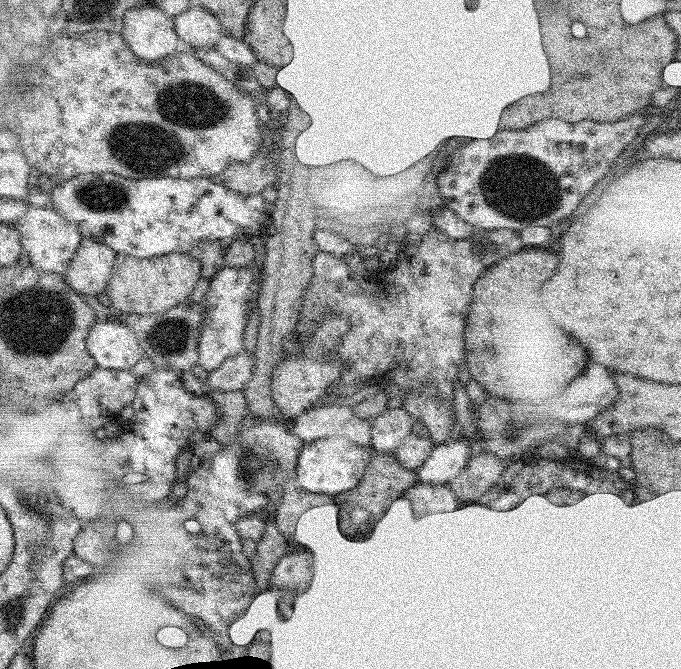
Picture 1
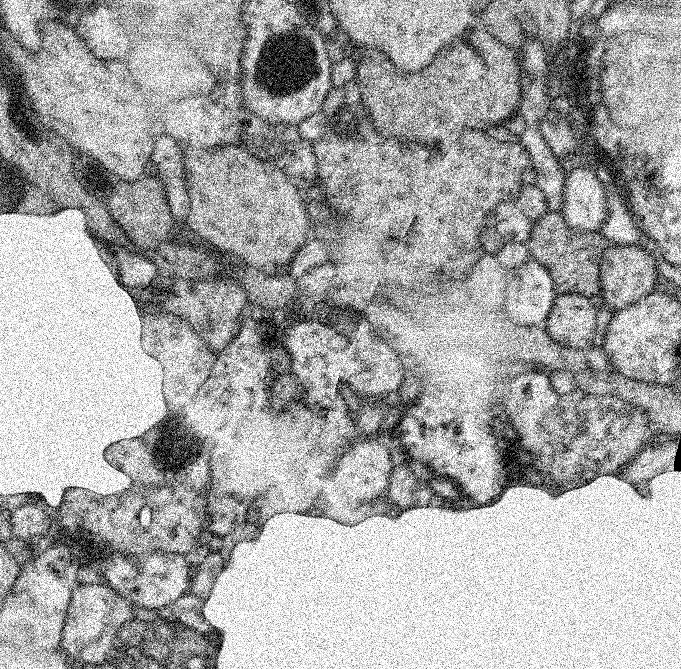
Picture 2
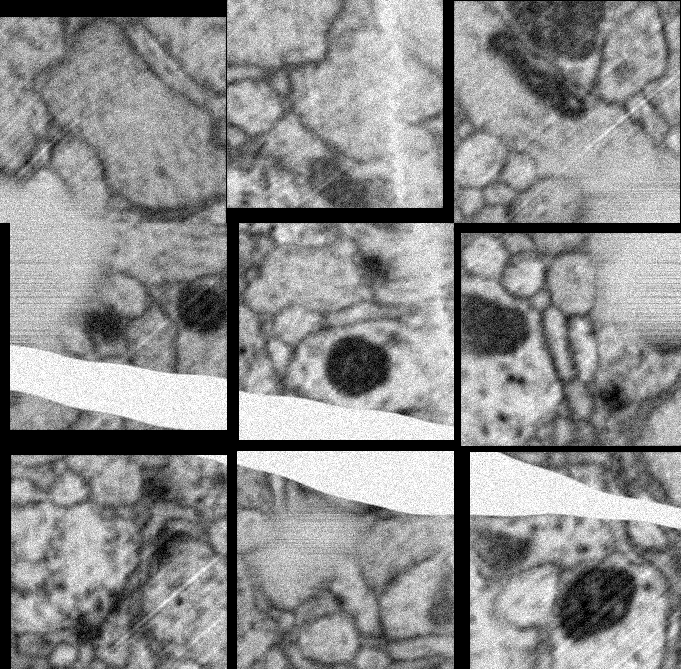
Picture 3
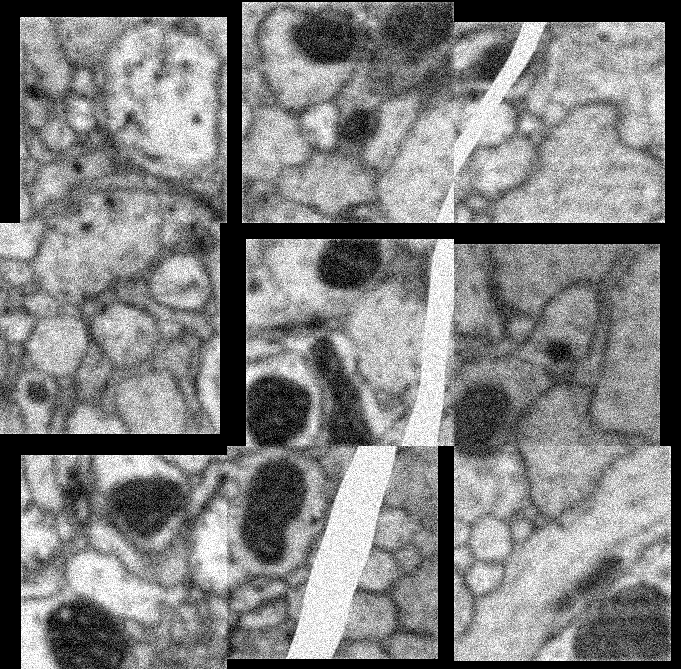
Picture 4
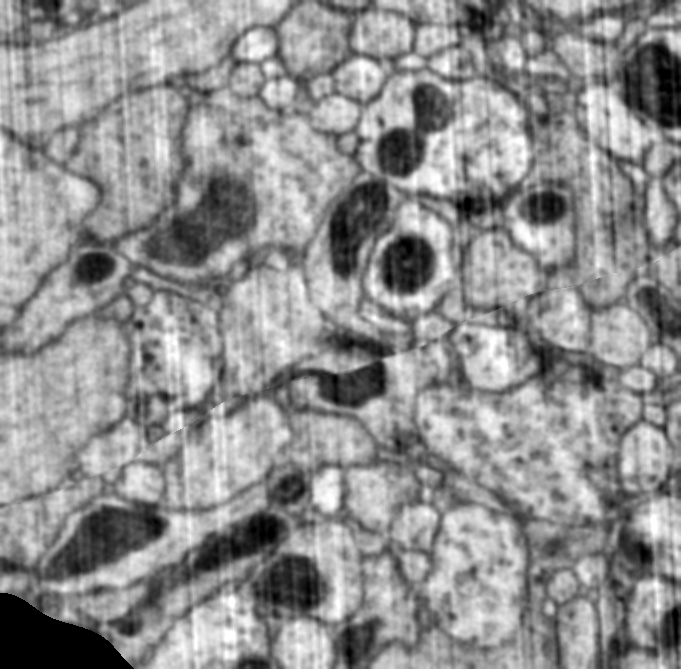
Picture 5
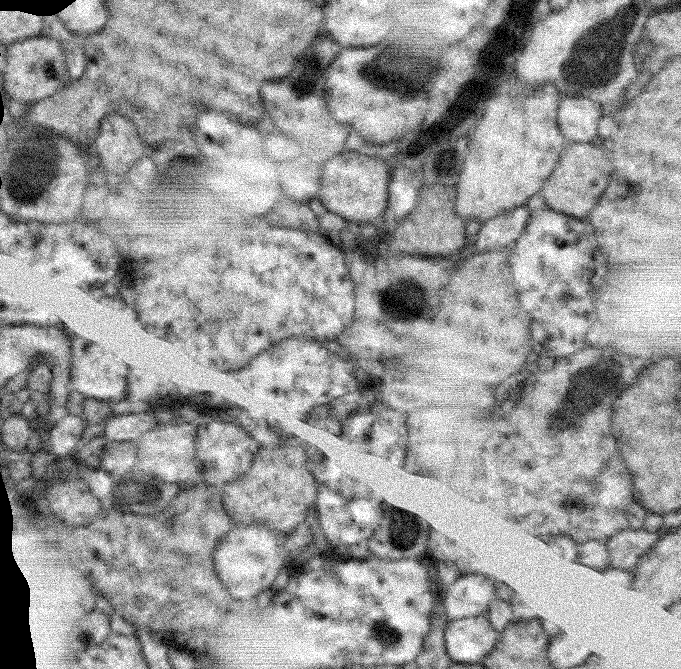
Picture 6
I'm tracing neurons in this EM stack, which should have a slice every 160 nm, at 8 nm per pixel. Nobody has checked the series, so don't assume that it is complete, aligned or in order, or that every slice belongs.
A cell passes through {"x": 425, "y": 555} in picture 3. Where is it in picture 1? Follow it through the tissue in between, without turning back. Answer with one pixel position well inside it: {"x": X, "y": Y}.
{"x": 138, "y": 287}

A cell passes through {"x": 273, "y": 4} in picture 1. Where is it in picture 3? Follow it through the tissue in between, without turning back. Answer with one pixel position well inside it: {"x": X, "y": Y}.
{"x": 115, "y": 480}

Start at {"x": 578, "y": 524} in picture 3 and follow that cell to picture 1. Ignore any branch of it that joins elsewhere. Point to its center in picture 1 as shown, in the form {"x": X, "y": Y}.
{"x": 110, "y": 342}

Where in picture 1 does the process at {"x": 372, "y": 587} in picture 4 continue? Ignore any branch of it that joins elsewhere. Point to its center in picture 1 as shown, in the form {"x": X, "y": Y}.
{"x": 332, "y": 466}

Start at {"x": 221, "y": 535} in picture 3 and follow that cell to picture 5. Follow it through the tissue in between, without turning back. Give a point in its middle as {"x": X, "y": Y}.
{"x": 495, "y": 358}

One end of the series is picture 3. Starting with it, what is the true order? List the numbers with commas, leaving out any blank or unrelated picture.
3, 4, 5, 6, 2, 1

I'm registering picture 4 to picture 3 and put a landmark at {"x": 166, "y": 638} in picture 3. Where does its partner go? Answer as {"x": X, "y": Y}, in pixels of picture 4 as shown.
{"x": 103, "y": 221}

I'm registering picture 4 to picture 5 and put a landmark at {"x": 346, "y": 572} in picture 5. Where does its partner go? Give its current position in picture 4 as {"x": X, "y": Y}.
{"x": 278, "y": 52}

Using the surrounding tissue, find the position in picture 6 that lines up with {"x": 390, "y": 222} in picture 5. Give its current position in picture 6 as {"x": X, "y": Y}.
{"x": 386, "y": 516}

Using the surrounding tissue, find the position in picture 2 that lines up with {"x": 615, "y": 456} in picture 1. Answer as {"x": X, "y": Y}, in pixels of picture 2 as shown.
{"x": 581, "y": 3}

